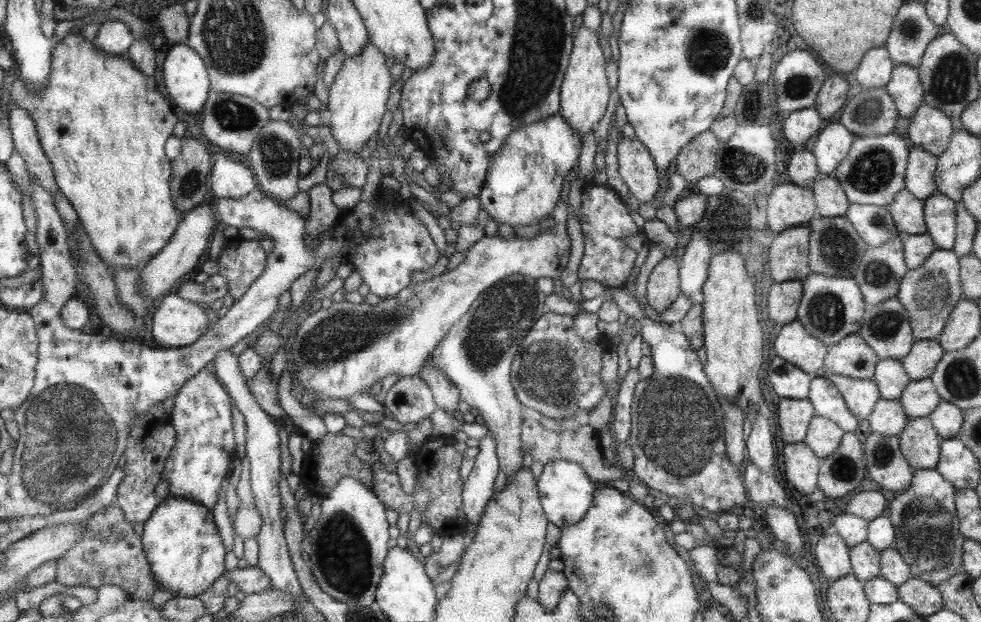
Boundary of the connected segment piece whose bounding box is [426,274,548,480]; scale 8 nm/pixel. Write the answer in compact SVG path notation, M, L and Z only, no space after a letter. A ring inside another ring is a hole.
M513 274L505 276L498 283L494 283L482 292L472 303L471 310L448 331L443 342L431 352L426 364L436 365L459 388L460 398L466 401L475 414L483 416L488 431L494 435L496 453L499 459L499 468L510 480L518 469L523 467L523 421L526 410L516 396L514 382L511 380L511 364L515 359L516 351L535 322L546 312L547 295L539 289L537 279L526 275Z

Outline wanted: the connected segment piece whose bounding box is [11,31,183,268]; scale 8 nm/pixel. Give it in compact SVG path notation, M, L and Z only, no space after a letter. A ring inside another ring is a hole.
M69 33L61 41L56 43L53 52L52 61L53 71L50 76L50 82L46 86L44 92L32 92L28 90L28 82L26 79L17 78L12 94L11 104L19 104L28 110L29 114L36 121L44 150L51 158L52 165L57 172L57 181L63 190L63 194L67 196L72 204L75 206L81 220L86 228L86 232L92 237L98 252L102 255L102 258L111 266L114 267L136 267L140 268L150 258L154 257L167 246L172 236L175 235L176 228L180 226L180 220L183 215L179 214L178 208L175 207L175 203L171 199L171 165L172 160L166 156L165 144L166 141L172 136L172 130L178 122L178 116L172 112L172 104L164 98L164 96L148 96L150 92L156 92L156 82L154 78L146 76L140 68L136 68L136 64L133 63L130 55L120 56L111 55L106 51L103 51L95 40L88 40L80 33Z

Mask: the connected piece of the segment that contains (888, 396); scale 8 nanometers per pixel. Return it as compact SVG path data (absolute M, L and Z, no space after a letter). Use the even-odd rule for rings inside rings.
M894 358L880 360L875 368L874 380L886 400L898 400L910 383L911 377L903 367L903 361Z

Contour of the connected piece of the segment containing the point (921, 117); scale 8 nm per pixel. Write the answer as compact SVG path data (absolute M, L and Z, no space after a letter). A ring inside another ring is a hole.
M923 103L917 114L911 118L908 138L916 148L939 157L949 147L954 128L947 113Z

